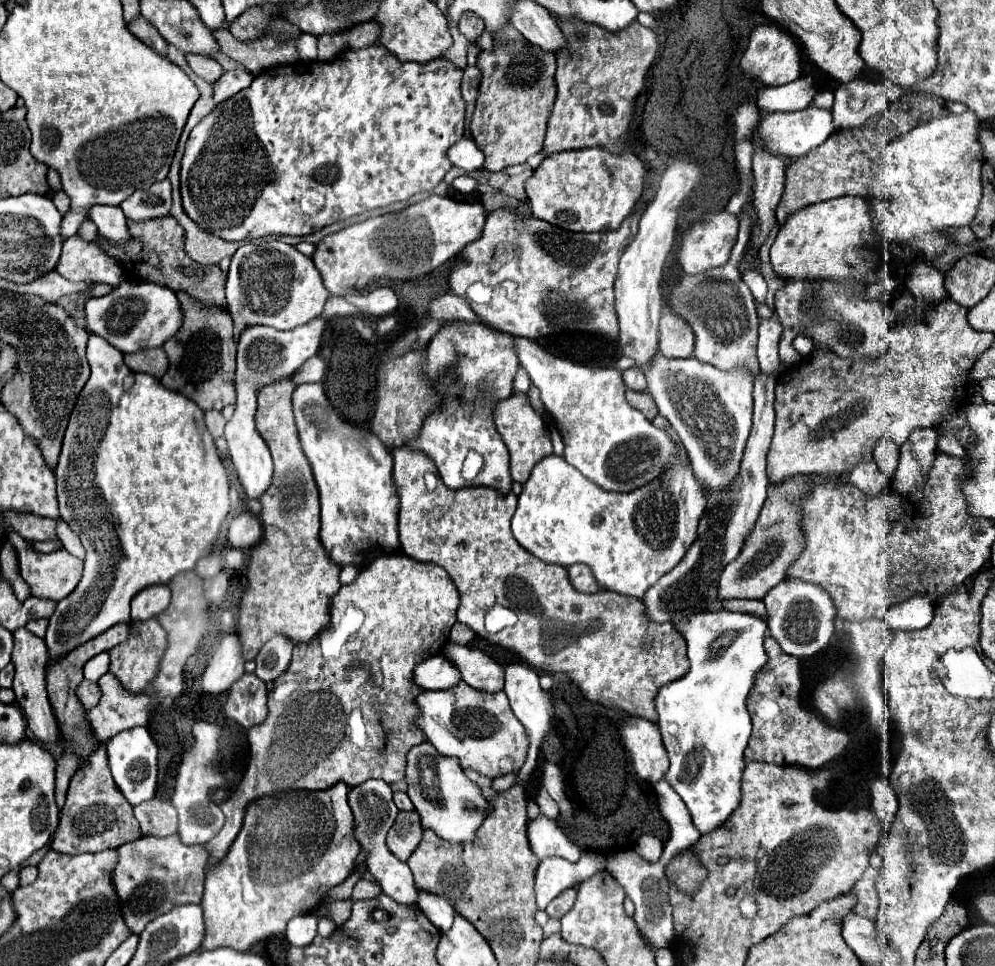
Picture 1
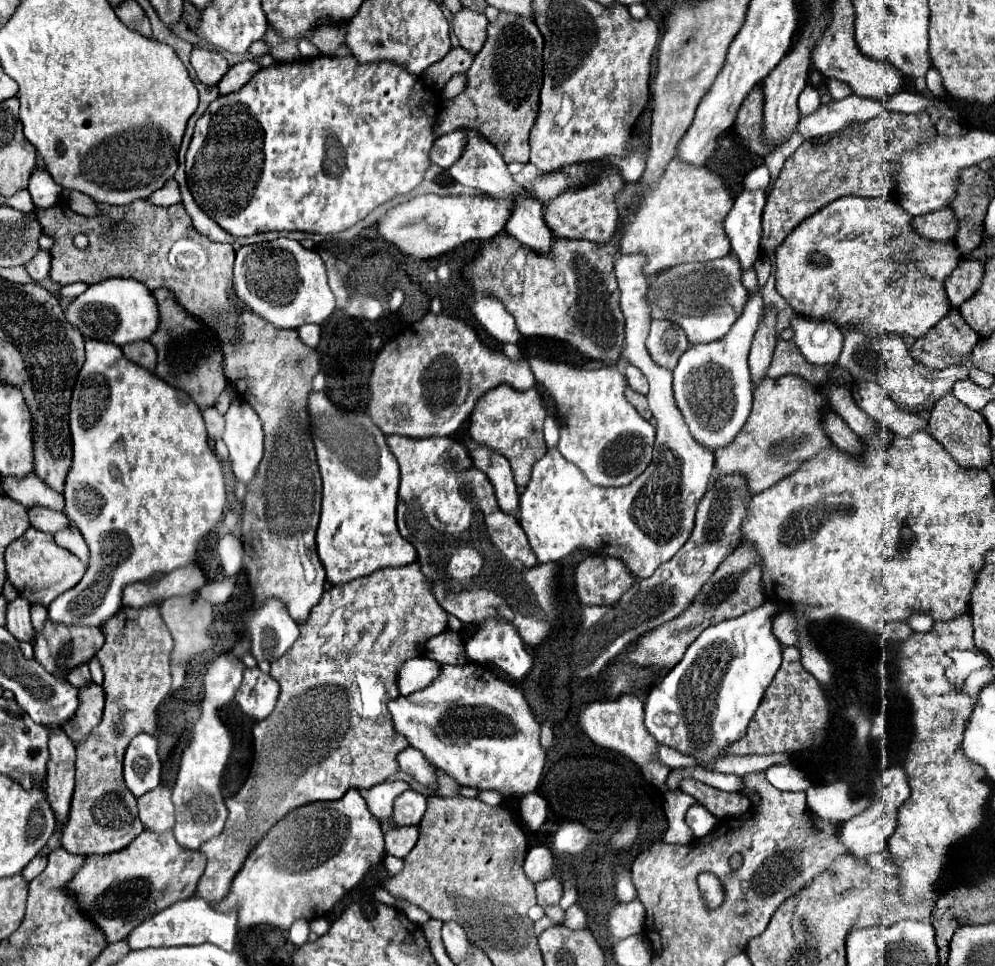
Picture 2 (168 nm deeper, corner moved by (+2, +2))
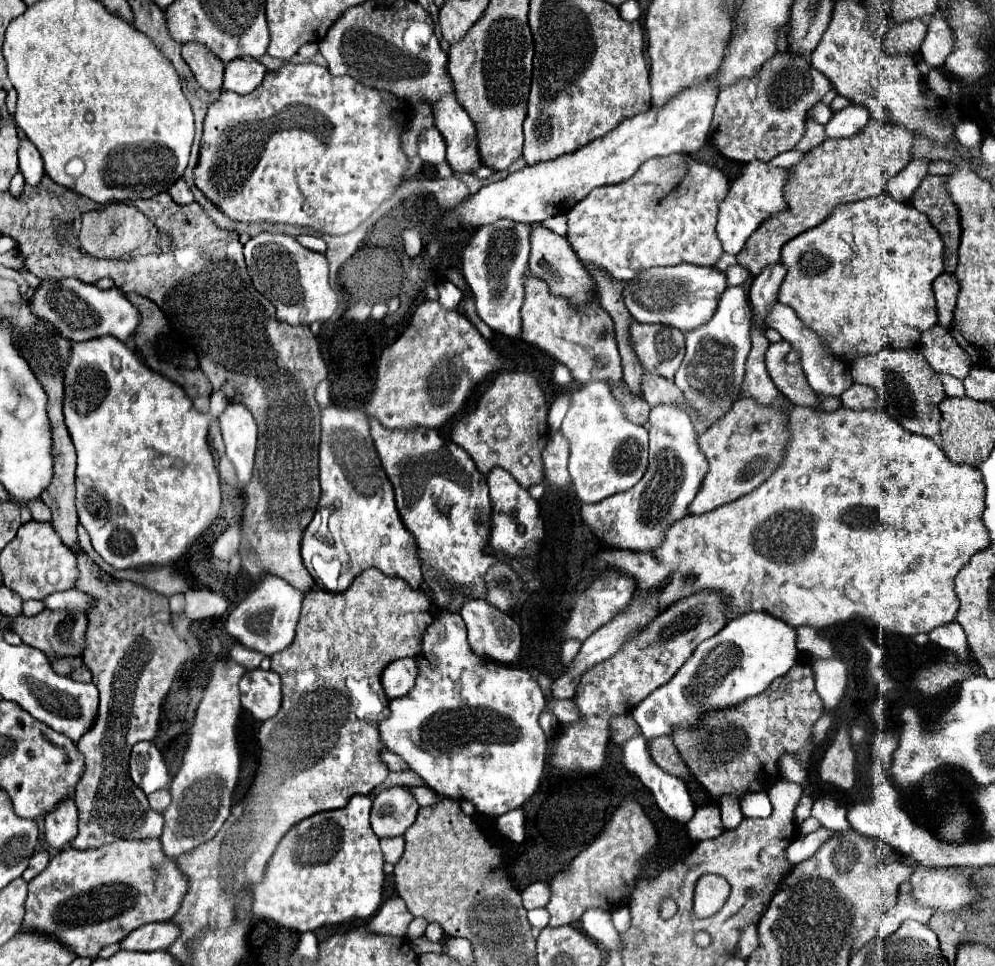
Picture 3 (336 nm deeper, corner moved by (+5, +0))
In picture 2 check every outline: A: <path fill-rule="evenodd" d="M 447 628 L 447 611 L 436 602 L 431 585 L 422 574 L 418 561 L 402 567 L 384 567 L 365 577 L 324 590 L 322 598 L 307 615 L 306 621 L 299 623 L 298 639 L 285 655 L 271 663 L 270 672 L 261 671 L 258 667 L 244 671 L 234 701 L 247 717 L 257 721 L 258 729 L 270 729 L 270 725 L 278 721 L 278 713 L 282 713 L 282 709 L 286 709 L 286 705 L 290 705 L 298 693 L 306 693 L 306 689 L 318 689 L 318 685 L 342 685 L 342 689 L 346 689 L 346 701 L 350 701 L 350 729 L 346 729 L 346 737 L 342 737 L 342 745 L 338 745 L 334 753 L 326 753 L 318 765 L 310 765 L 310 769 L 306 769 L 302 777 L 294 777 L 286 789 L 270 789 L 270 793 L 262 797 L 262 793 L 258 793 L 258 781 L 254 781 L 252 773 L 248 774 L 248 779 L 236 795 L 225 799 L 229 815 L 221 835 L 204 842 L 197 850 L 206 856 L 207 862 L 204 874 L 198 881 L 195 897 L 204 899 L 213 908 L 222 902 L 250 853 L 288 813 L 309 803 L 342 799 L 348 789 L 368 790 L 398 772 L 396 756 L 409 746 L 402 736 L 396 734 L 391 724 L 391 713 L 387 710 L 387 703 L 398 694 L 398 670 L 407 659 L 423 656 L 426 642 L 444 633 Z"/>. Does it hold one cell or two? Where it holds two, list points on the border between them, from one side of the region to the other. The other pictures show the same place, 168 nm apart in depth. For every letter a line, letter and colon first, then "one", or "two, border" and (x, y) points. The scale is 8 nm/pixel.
A: two, border (270, 671), (270, 675), (279, 684), (279, 693), (275, 707), (264, 718), (257, 721)

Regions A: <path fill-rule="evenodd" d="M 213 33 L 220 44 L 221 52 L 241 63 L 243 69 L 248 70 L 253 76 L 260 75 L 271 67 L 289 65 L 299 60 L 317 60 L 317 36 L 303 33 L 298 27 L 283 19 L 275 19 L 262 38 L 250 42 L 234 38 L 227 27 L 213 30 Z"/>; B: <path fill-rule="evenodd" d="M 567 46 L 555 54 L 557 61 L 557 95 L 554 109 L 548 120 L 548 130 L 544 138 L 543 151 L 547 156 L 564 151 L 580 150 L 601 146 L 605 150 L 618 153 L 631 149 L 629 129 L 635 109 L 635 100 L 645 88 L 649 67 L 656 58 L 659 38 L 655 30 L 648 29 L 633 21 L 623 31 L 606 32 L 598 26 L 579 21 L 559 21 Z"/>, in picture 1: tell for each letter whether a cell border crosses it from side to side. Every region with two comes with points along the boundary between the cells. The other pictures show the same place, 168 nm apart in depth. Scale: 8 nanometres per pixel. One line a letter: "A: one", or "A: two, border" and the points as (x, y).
A: two, border (303, 33), (294, 40), (294, 46), (299, 59)
B: one

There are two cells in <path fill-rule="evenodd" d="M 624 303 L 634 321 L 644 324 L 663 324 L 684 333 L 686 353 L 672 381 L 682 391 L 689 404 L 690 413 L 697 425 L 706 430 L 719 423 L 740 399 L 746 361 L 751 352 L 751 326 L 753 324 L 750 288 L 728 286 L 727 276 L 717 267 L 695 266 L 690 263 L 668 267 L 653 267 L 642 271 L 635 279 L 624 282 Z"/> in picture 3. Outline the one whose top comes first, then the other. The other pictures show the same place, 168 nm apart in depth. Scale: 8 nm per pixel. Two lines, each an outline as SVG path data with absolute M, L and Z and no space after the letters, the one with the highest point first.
M690 263L646 269L635 279L623 284L624 303L634 321L669 325L684 334L707 324L715 315L720 296L728 288L727 276L717 267L695 266Z
M728 286L720 296L715 315L702 327L685 332L686 353L672 381L682 391L690 413L697 425L706 430L719 423L740 399L746 361L751 352L751 326L753 324L750 288Z

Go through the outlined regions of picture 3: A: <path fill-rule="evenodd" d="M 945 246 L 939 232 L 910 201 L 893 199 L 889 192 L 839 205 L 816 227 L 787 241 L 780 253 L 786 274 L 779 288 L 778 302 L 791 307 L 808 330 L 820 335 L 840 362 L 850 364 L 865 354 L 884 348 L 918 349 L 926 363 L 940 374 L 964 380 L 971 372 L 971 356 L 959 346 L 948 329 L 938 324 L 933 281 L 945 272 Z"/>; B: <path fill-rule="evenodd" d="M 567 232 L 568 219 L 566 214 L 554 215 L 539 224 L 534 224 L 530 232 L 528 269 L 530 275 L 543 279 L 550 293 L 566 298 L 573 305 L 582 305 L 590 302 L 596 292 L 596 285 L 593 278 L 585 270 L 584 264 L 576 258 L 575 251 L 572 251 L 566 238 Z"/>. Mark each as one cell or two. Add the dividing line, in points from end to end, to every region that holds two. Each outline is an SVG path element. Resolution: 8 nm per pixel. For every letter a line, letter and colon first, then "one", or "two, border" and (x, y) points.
A: two, border (938, 324), (929, 328), (920, 337), (918, 348)
B: two, border (538, 224), (552, 230), (556, 234), (565, 236)

